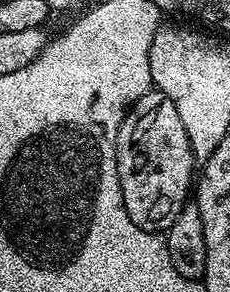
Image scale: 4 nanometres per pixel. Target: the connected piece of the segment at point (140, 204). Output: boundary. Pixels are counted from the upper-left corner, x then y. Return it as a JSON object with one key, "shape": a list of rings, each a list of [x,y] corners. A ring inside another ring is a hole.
{"shape":[[[151,89],[144,97],[140,97],[126,112],[124,121],[118,130],[118,176],[120,189],[124,193],[124,205],[128,209],[128,217],[140,225],[140,229],[151,233],[165,233],[170,230],[172,221],[187,206],[192,195],[192,184],[196,179],[196,160],[190,151],[188,133],[184,133],[184,124],[180,122],[180,113],[176,113],[176,105],[172,105],[163,91]]]}

